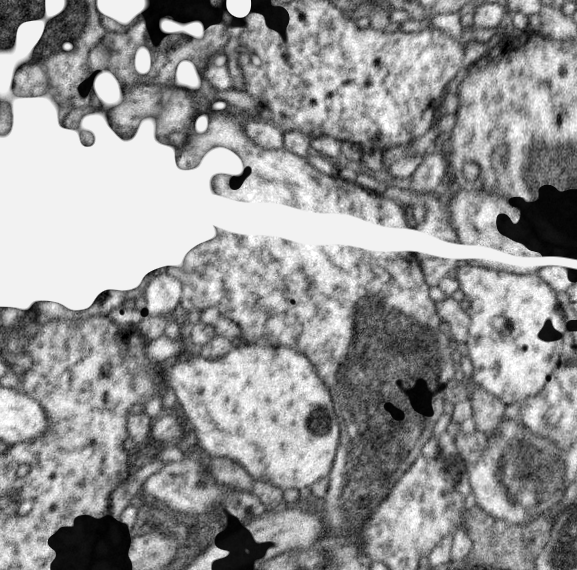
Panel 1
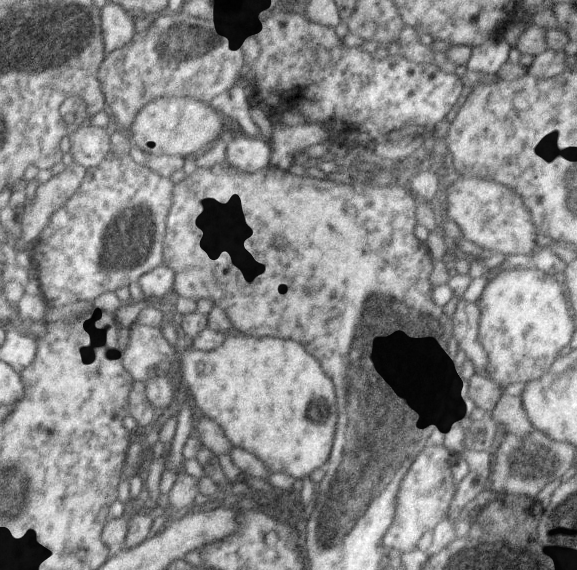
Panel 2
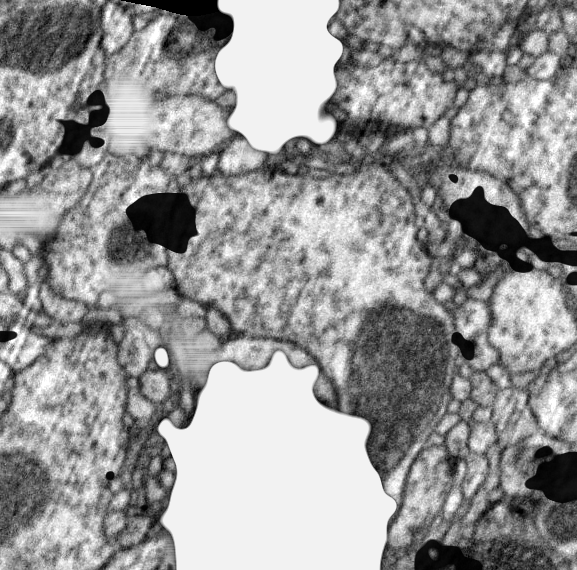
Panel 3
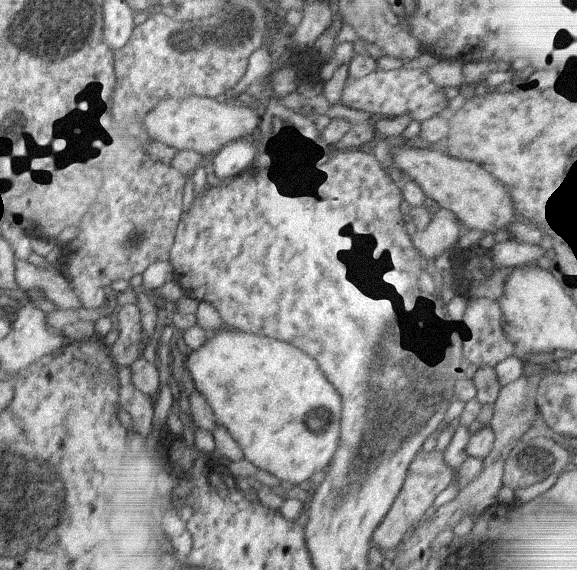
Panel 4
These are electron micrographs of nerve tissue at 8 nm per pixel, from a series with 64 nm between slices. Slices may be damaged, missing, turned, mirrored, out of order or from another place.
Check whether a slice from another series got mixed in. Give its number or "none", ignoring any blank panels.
none

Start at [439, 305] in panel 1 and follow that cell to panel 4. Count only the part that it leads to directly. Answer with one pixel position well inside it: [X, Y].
[483, 339]

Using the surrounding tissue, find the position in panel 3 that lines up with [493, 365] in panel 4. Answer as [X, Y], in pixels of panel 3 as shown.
[488, 365]

